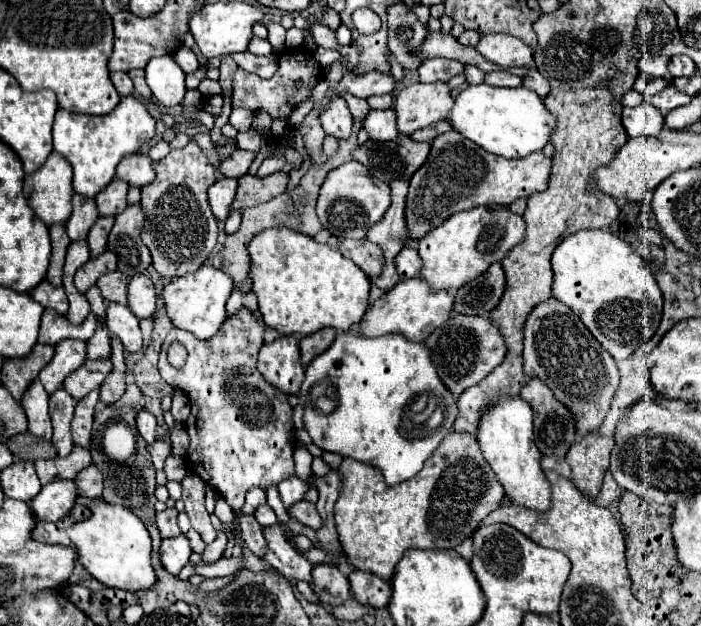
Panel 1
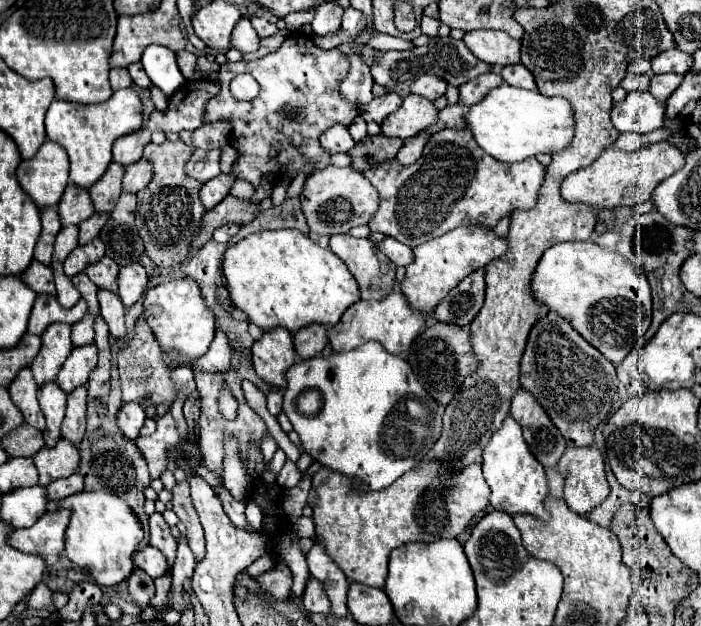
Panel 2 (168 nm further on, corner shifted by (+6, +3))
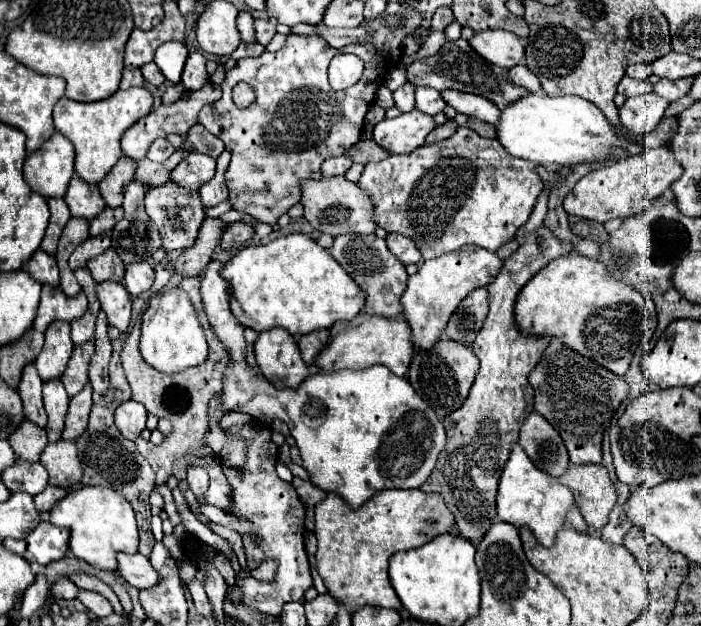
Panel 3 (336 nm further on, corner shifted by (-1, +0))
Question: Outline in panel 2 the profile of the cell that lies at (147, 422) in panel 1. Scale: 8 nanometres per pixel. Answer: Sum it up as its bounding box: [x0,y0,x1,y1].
[118,402,146,438]

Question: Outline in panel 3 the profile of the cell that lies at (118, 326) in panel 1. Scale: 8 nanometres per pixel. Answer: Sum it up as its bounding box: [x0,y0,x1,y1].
[97,281,131,331]

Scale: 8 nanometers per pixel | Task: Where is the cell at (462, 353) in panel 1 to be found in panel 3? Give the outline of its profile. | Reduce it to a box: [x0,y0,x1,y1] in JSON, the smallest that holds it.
[409,339,479,417]

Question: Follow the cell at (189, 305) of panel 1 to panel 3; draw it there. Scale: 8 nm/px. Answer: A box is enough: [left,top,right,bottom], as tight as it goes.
[141,287,207,373]

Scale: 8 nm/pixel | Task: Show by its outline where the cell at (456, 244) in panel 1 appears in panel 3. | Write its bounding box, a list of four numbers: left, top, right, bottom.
[401,247,503,349]

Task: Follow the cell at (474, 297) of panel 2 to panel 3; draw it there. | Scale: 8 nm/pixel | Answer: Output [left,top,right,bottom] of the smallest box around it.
[445,287,489,345]

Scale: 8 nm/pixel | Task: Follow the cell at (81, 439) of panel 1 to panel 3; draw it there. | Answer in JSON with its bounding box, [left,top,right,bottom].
[63,385,91,439]

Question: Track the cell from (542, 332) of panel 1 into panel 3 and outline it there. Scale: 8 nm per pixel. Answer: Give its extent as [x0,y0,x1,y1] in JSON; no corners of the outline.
[529,339,627,465]

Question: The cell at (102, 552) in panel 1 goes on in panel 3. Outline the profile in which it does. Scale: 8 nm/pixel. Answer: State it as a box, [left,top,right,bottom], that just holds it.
[49,485,139,571]

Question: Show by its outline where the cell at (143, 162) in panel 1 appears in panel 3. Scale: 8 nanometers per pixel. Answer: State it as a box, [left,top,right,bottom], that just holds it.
[121,83,222,161]

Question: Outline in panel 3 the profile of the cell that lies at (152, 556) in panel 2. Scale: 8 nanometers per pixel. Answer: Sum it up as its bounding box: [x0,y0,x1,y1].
[117,553,159,589]

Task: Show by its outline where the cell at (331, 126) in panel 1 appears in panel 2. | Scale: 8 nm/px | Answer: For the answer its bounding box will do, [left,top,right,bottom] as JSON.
[320,124,356,154]

